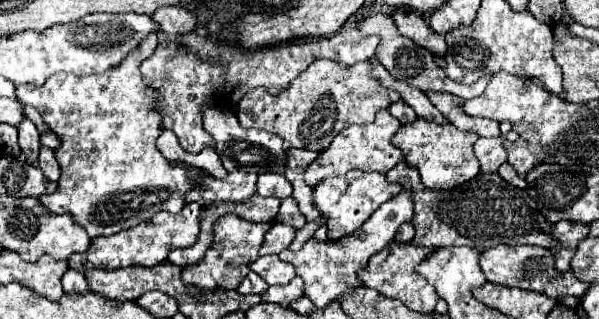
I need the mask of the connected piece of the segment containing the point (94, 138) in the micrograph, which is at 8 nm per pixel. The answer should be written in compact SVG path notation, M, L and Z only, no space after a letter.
M150 34L140 42L132 54L128 54L116 68L100 74L100 76L72 76L72 74L54 74L42 86L22 84L16 88L16 98L24 106L34 106L42 118L50 124L52 132L60 136L62 146L56 148L56 160L62 168L62 176L58 180L58 190L54 194L42 196L40 202L54 214L72 214L76 222L84 226L90 238L116 234L124 228L132 228L138 222L152 218L156 212L166 210L176 214L186 204L186 194L198 182L198 174L190 168L180 166L176 162L166 160L154 146L153 134L162 133L161 116L152 110L152 102L156 100L156 92L152 92L140 76L140 62L146 60L158 44L158 36Z

